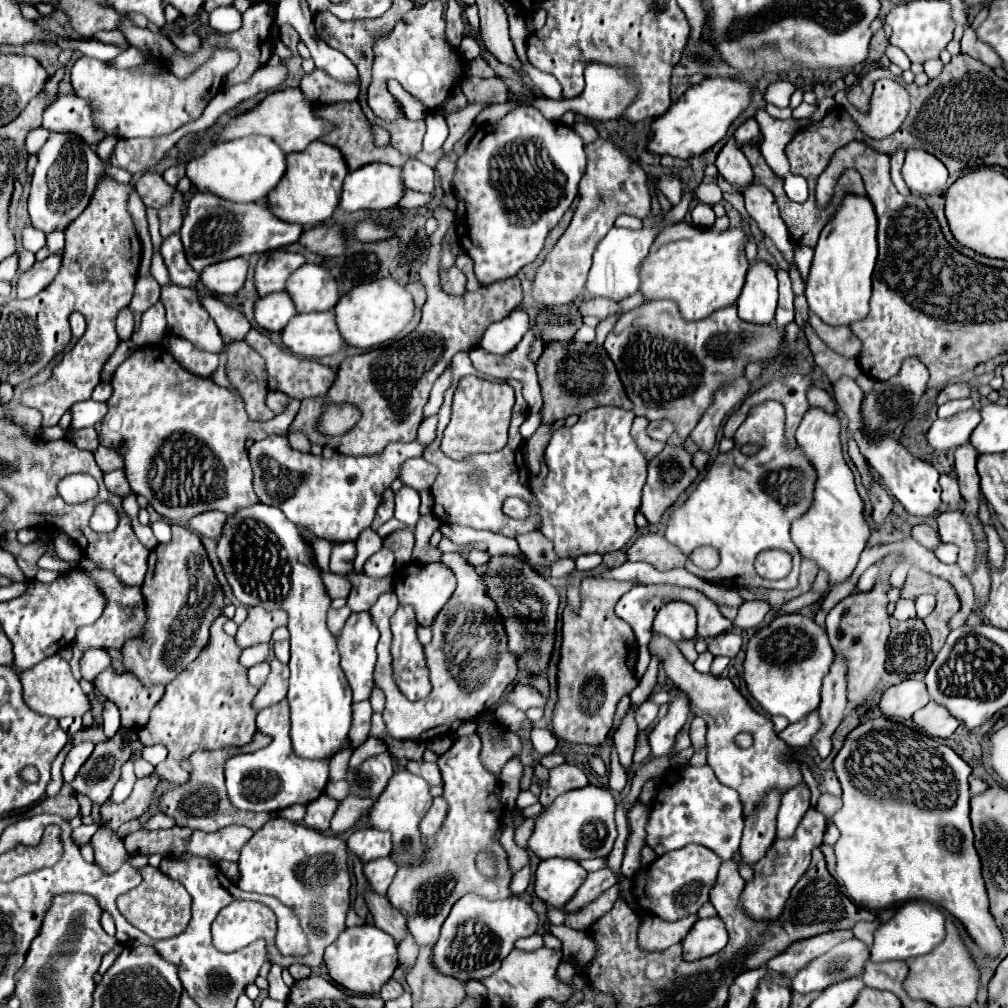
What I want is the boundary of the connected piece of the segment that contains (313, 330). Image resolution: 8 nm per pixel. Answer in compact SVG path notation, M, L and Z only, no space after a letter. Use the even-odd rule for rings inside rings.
M334 311L296 315L288 329L282 329L282 339L292 353L308 359L330 357L344 345Z

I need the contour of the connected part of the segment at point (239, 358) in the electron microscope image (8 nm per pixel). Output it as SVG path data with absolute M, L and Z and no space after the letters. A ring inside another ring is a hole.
M240 341L228 345L224 361L226 361L228 379L244 399L248 417L254 421L272 419L274 413L264 403L264 397L268 393L264 359L244 341Z

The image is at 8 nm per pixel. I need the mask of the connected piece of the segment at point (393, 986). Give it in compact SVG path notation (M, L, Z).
M390 979L384 987L382 987L382 991L380 991L380 997L384 999L384 1001L390 1001L390 999L396 999L396 997L400 997L404 993L404 989L402 989L402 985L396 981L396 979Z

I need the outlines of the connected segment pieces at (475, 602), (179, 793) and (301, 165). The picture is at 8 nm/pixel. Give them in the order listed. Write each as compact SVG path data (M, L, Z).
M442 553L440 561L452 569L458 579L458 587L452 595L452 601L438 613L432 625L432 643L426 647L426 659L430 667L432 693L422 699L408 703L408 699L396 689L392 679L392 657L390 657L390 619L396 613L396 595L386 591L378 597L376 605L370 609L370 615L380 631L378 641L378 661L374 669L374 683L386 695L386 709L382 713L386 731L394 739L414 739L420 741L428 731L440 727L440 735L452 729L454 721L470 721L476 715L494 707L504 691L516 681L518 667L516 657L508 653L506 633L494 603L486 597L484 585L480 581L480 573L470 567L458 553Z
M256 731L256 735L252 737L252 741L244 747L240 747L238 751L234 751L232 747L224 747L224 749L218 749L218 751L212 751L212 753L194 753L190 755L190 761L192 761L192 775L190 775L190 781L186 785L176 785L172 787L168 793L162 795L160 799L160 809L174 817L176 819L176 825L180 827L190 827L190 829L200 829L200 831L220 831L228 825L244 825L252 831L258 831L272 815L268 813L246 813L246 811L236 811L232 809L232 805L218 805L218 793L224 793L226 791L226 785L224 785L224 761L236 753L250 753L250 751L256 751L264 745L268 745L272 739L260 731Z
M314 141L306 151L288 155L288 169L286 169L284 177L280 179L276 189L272 189L272 193L268 193L270 211L286 223L298 223L302 227L314 227L316 223L322 223L322 221L332 217L334 209L340 203L342 183L344 183L346 175L348 175L348 163L344 163L344 155L338 149L334 149L334 145L328 145L324 141Z

